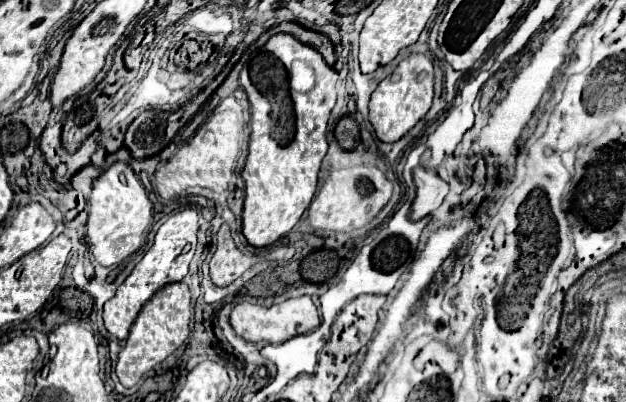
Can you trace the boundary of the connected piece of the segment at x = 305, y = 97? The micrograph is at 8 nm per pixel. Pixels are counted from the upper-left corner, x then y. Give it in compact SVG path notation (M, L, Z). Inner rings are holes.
M273 34L265 46L257 50L253 60L247 64L249 78L241 80L243 88L247 92L249 104L251 104L251 140L249 140L249 154L243 168L243 180L245 180L245 206L243 206L243 236L251 246L269 246L299 222L303 212L309 208L315 192L317 192L317 174L323 156L327 154L327 140L325 140L325 128L329 114L335 106L335 82L337 72L329 68L323 60L323 56L309 48L307 44L301 44L295 36L289 34ZM301 60L307 62L315 70L315 86L309 92L293 92L289 90L291 106L287 108L287 72L291 62Z

